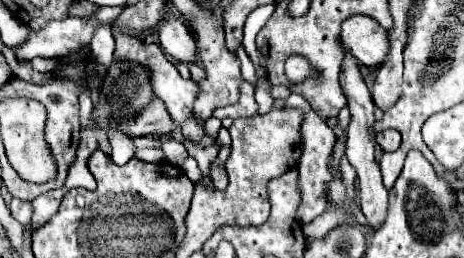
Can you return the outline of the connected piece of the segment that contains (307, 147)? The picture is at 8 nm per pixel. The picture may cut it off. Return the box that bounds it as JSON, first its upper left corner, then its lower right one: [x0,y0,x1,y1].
[285,94,336,226]

